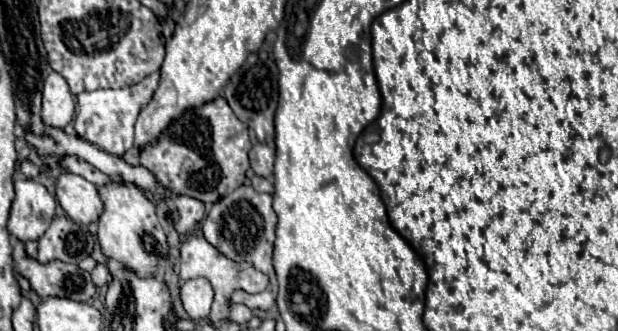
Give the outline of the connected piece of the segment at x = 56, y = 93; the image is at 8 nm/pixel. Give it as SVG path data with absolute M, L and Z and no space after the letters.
M52 72L44 82L42 122L46 126L64 128L74 118L74 110L76 110L76 102L72 100L66 80L60 74Z

